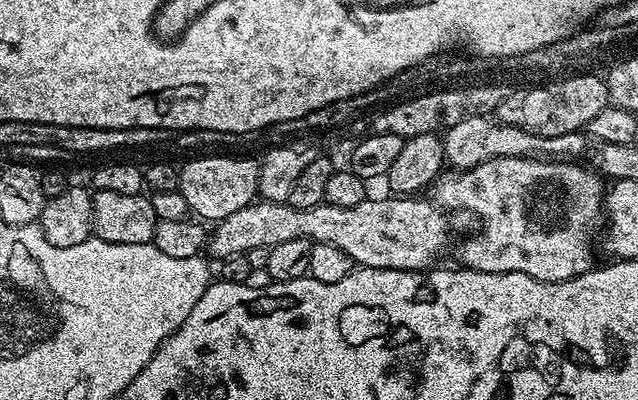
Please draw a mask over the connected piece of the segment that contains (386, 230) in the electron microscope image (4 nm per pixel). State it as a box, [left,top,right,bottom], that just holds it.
[209,196,451,272]

